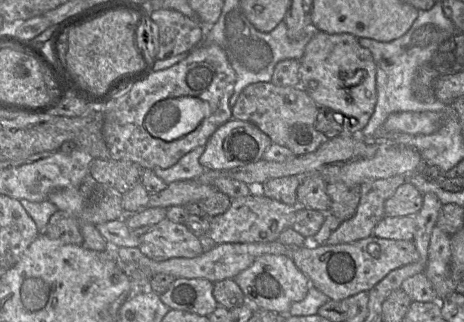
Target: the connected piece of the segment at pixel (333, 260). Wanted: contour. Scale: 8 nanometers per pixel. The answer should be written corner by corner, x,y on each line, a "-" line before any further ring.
374,235
336,245
308,243
299,248
290,248
286,256
308,277
311,286
334,301
342,301
362,291
368,292
392,270
419,259
419,253
413,241
384,239

